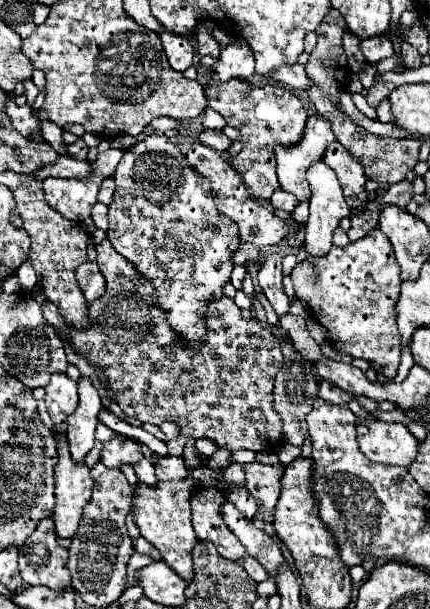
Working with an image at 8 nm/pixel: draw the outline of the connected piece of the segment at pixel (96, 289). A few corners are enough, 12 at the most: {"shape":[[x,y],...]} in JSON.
{"shape":[[82,263],[76,279],[86,301],[106,291],[106,279],[96,263]]}

